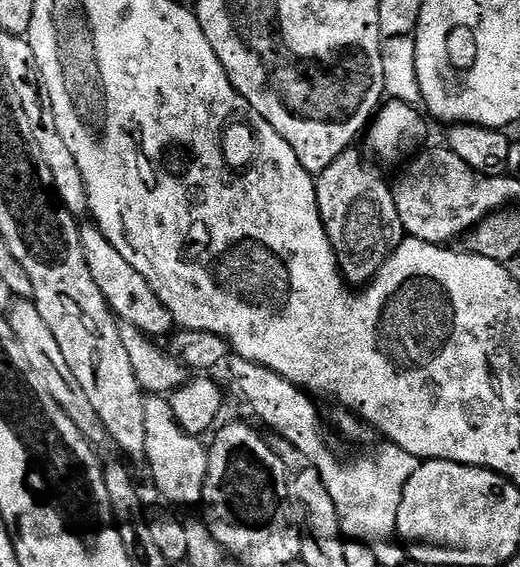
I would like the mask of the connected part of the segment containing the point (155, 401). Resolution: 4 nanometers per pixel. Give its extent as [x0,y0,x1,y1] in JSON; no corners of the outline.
[144,396,208,507]

